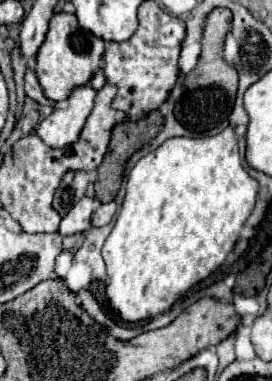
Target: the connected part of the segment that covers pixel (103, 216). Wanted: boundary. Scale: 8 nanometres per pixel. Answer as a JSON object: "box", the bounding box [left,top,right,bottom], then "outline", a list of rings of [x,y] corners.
{"box":[93,201,117,227],"outline":[[[115,201],[101,203],[101,205],[95,209],[95,215],[93,215],[93,227],[107,225],[107,223],[113,219],[115,211],[117,211],[117,205],[115,205]]]}

